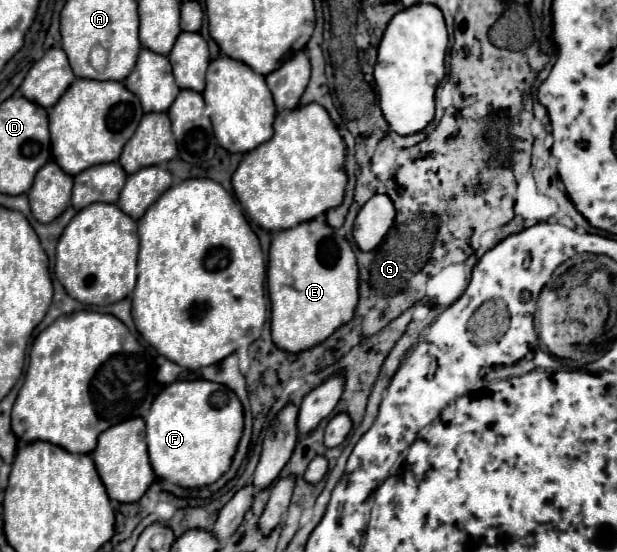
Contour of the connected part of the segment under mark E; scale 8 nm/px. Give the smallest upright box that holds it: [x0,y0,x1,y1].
[268,219,358,353]

